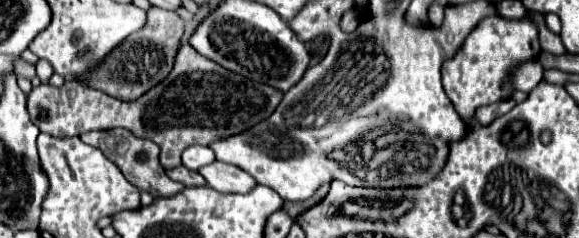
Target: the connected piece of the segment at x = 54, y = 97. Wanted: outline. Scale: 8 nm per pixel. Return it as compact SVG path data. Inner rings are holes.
M181 45L175 65L161 81L139 97L137 101L119 101L97 89L77 85L77 81L65 81L61 87L39 85L27 95L27 111L39 131L53 137L77 137L93 129L115 129L123 127L135 133L135 137L151 139L159 145L161 165L173 169L181 165L181 151L189 145L209 145L215 139L231 137L267 119L281 103L283 93L271 85L249 81L233 71L223 69L215 61L199 55L191 45Z

